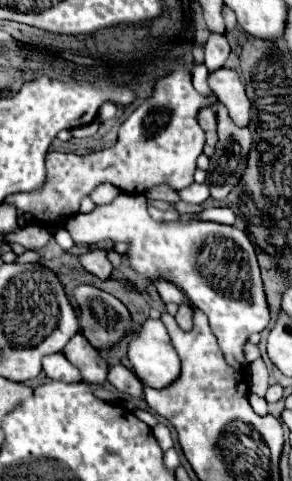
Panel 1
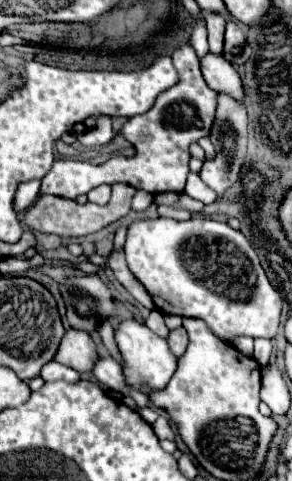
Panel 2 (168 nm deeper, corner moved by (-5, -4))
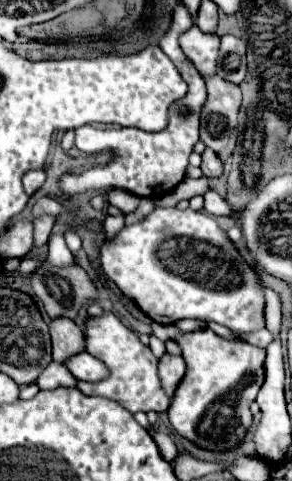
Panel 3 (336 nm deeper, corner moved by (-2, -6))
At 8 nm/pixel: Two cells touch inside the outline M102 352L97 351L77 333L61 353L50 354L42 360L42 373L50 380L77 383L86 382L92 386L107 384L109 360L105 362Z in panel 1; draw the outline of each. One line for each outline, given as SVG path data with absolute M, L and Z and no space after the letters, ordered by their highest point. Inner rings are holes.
M77 333L65 346L61 353L78 369L81 379L92 386L107 384L109 360L105 362L97 351L85 339L83 334Z
M62 353L50 354L42 360L42 373L50 380L77 383L82 382L80 373Z

